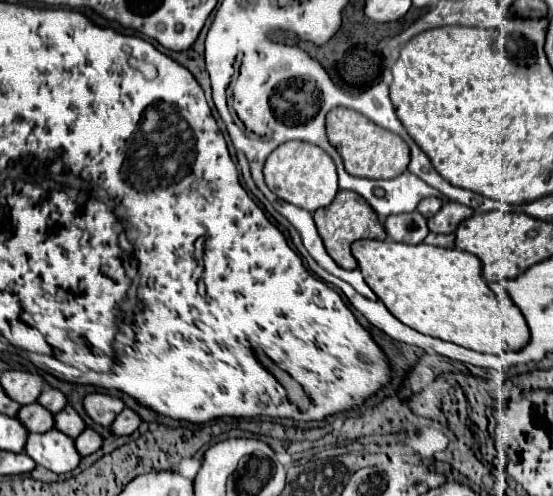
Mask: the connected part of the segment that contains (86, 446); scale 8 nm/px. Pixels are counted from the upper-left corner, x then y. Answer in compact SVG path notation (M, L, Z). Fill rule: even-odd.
M85 429L77 439L75 439L75 449L77 453L81 453L81 457L91 455L93 451L97 451L101 447L101 437L93 431L93 429Z

